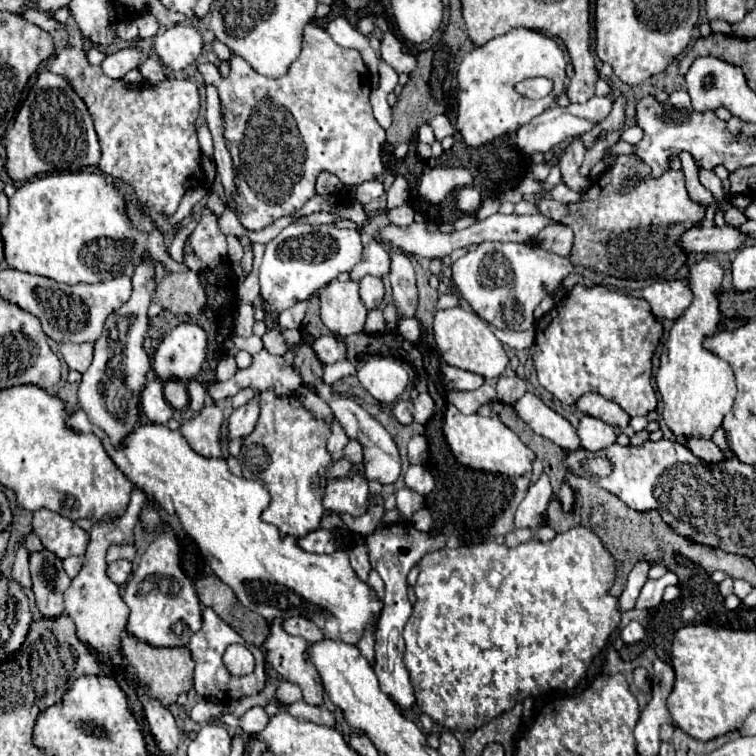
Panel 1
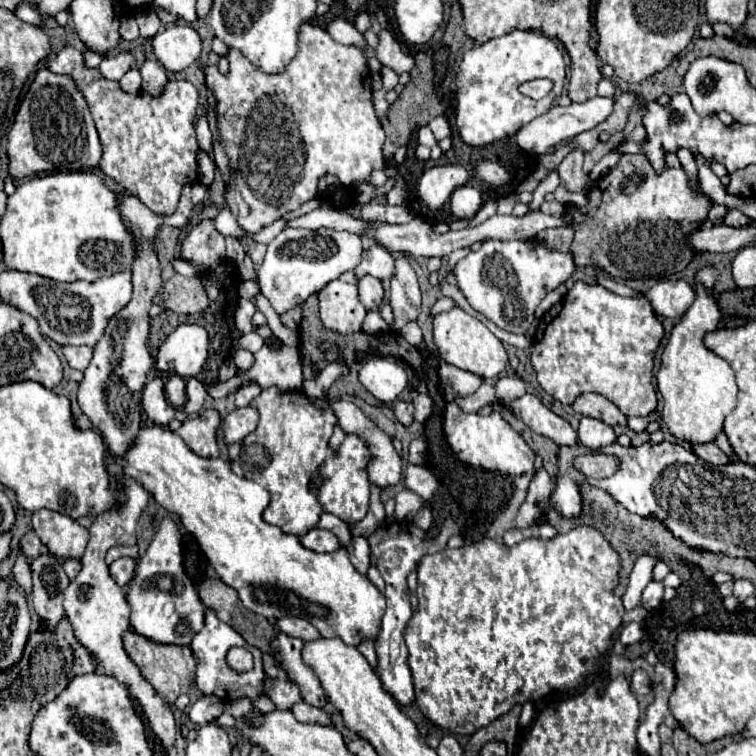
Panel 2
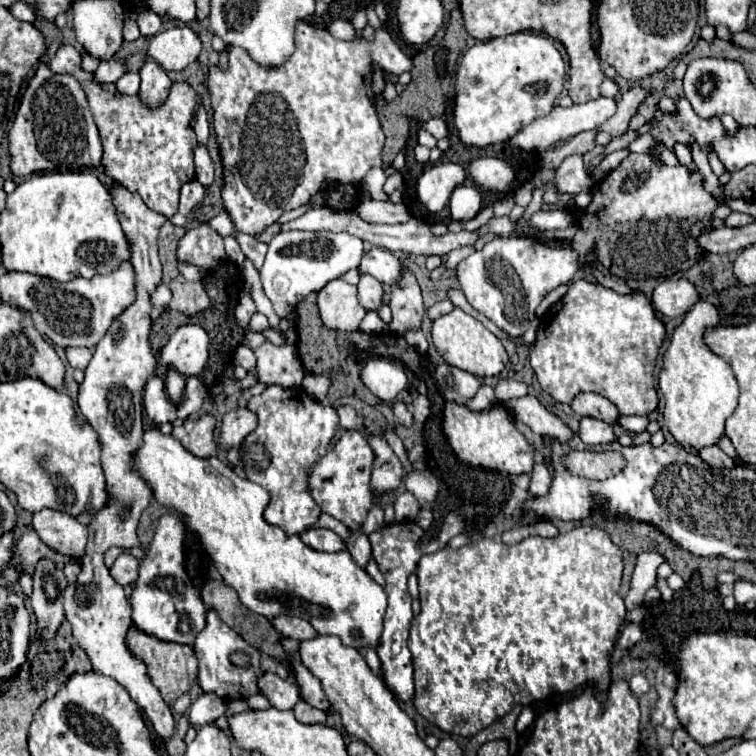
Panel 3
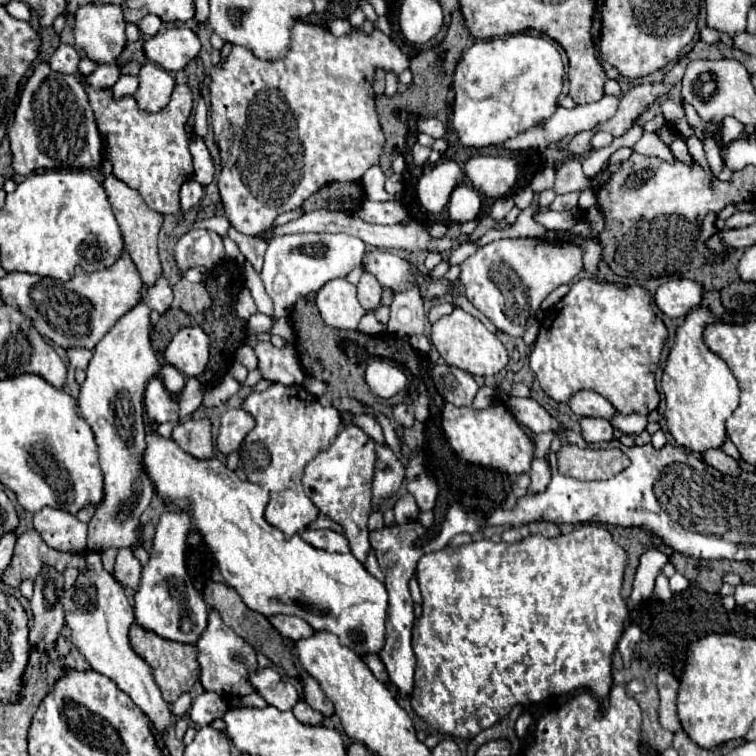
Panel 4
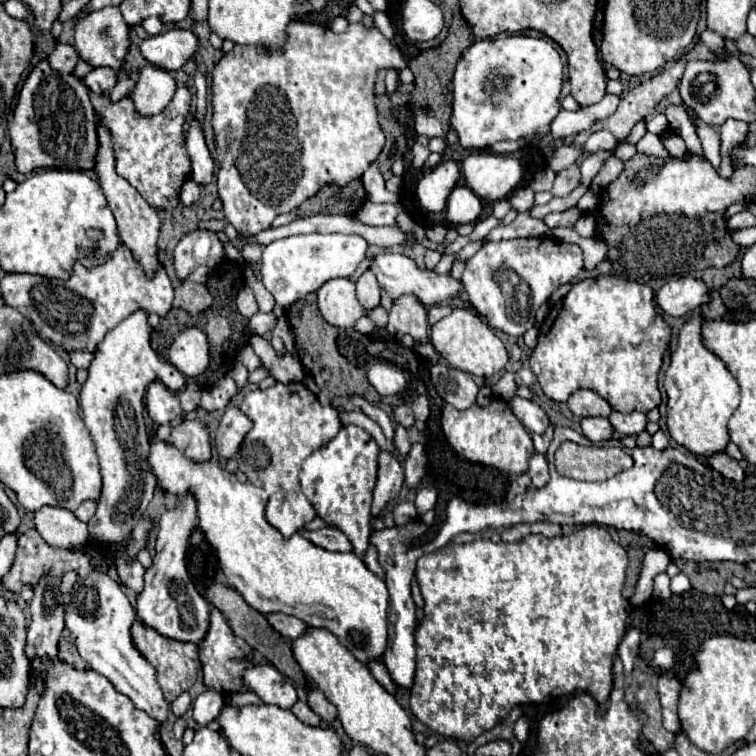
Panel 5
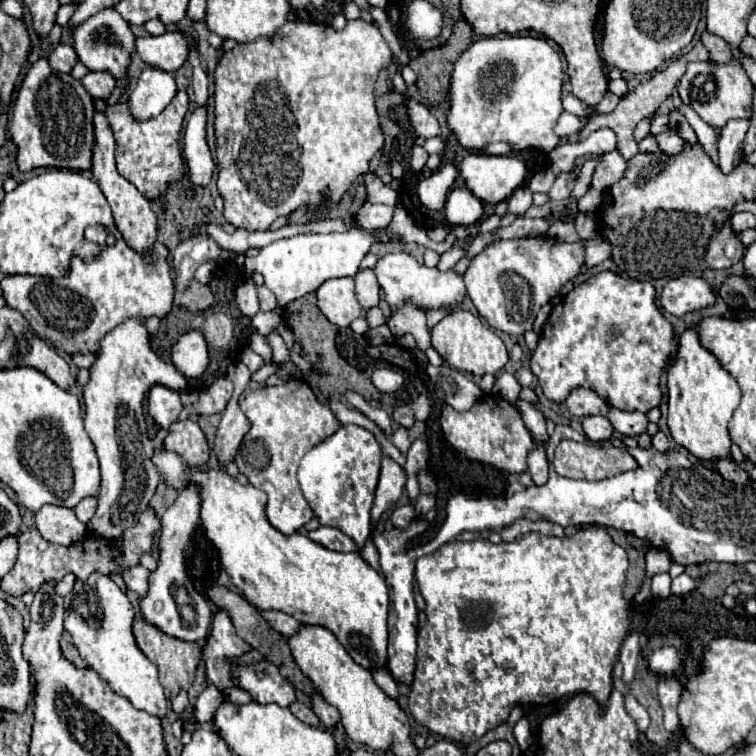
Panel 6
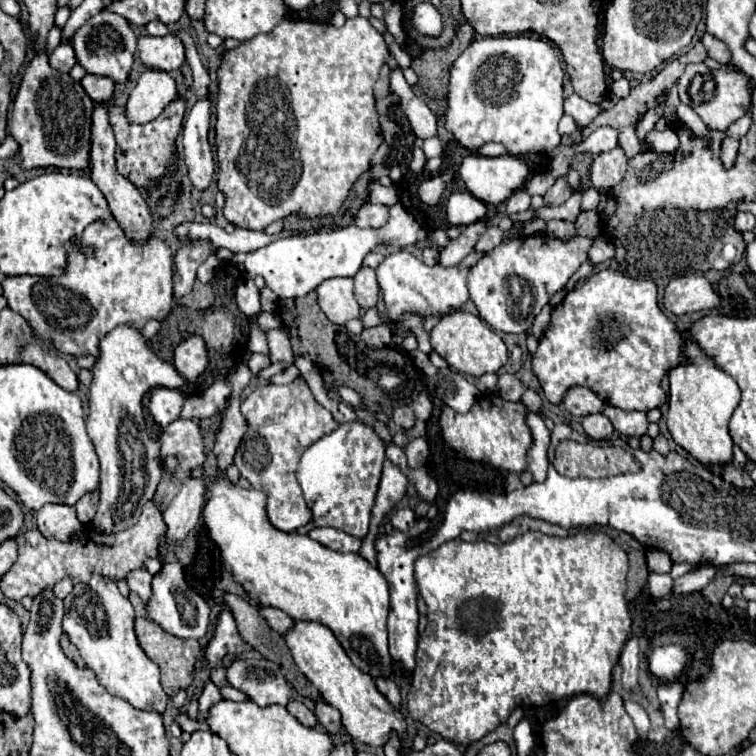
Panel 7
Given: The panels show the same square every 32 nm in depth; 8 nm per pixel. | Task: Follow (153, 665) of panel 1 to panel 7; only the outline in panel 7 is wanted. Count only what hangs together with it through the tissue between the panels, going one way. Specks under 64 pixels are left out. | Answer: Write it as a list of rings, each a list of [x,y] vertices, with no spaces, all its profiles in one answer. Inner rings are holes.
[[[136,618],[134,630],[136,630],[136,638],[138,638],[142,650],[146,652],[146,656],[160,668],[160,674],[162,674],[160,680],[162,680],[164,692],[172,698],[180,688],[188,688],[194,680],[196,660],[200,658],[200,644],[196,640],[182,640],[182,638],[168,634],[156,622],[152,622],[148,618]]]

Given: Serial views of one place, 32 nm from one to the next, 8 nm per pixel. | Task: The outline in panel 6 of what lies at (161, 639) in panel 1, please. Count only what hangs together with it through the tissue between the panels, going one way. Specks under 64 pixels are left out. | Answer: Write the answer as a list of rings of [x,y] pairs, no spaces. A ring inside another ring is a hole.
[[[188,486],[178,494],[174,506],[170,506],[162,514],[160,518],[162,528],[158,532],[160,536],[158,538],[158,566],[154,572],[150,572],[148,592],[140,598],[140,612],[148,624],[156,626],[160,632],[168,636],[174,636],[178,640],[188,640],[188,642],[204,640],[212,622],[210,606],[188,580],[186,566],[184,566],[184,548],[190,542],[192,530],[198,526],[198,510],[200,510],[198,486]]]

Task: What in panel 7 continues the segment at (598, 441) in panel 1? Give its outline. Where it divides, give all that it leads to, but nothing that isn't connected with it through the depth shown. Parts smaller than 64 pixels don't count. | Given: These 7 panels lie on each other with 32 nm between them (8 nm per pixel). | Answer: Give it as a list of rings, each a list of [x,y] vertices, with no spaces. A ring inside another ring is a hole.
[[[604,414],[584,416],[584,418],[582,418],[582,426],[584,426],[584,432],[588,434],[590,440],[606,440],[606,438],[610,438],[612,432],[614,432],[612,422],[610,422]]]

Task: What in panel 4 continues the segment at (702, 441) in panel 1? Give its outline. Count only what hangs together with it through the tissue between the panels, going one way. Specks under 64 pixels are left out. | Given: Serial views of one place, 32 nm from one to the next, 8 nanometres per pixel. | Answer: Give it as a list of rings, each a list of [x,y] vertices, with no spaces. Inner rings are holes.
[[[720,448],[716,450],[704,450],[702,454],[702,460],[710,466],[714,466],[716,470],[724,472],[724,474],[738,474],[740,472],[740,466],[734,458],[730,458],[728,454],[724,454]]]

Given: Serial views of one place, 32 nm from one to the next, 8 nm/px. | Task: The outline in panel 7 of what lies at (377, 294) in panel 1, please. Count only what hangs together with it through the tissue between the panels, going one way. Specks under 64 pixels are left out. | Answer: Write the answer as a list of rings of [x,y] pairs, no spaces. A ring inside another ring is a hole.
[[[360,268],[358,274],[354,276],[354,296],[364,310],[376,306],[380,296],[380,286],[376,282],[376,274],[372,268]]]

